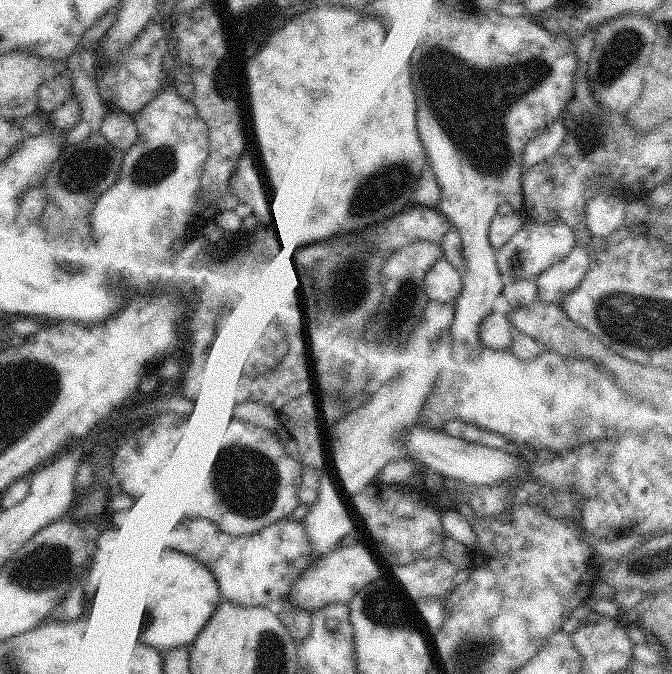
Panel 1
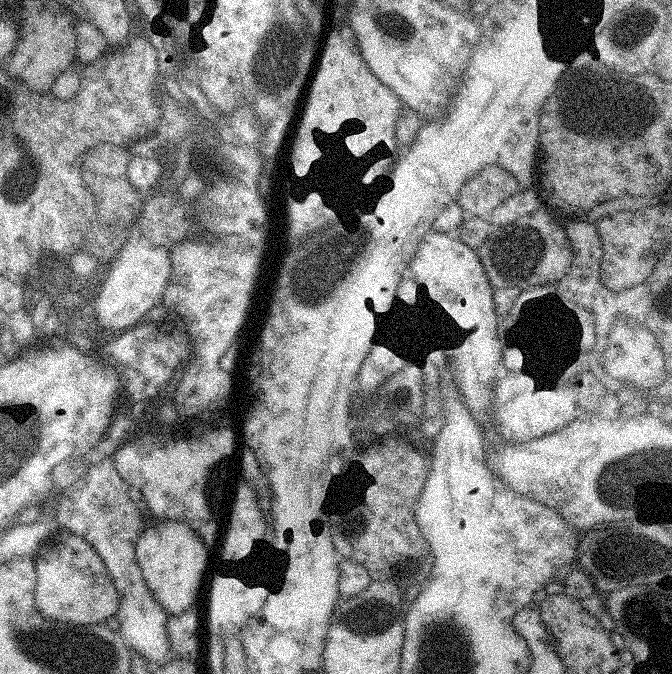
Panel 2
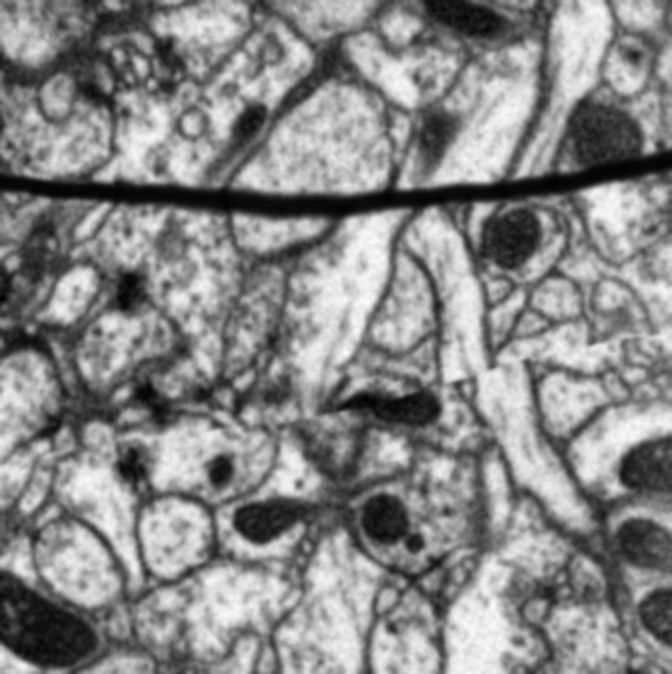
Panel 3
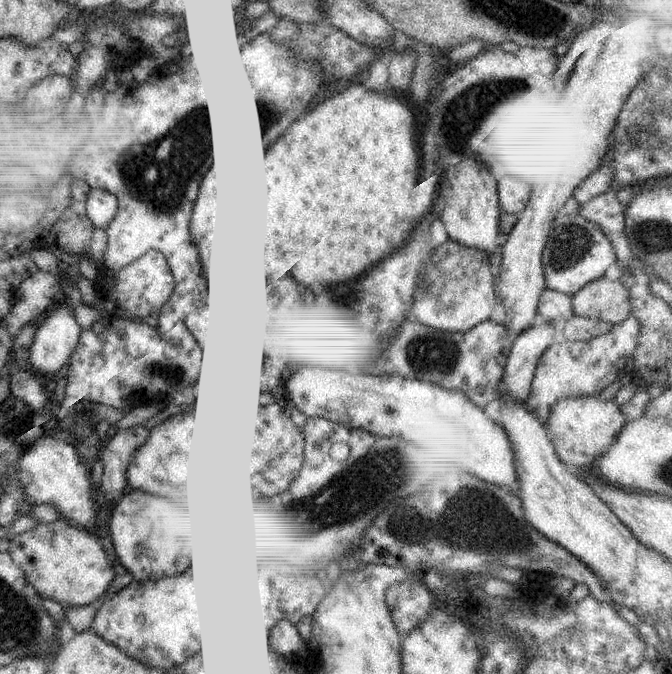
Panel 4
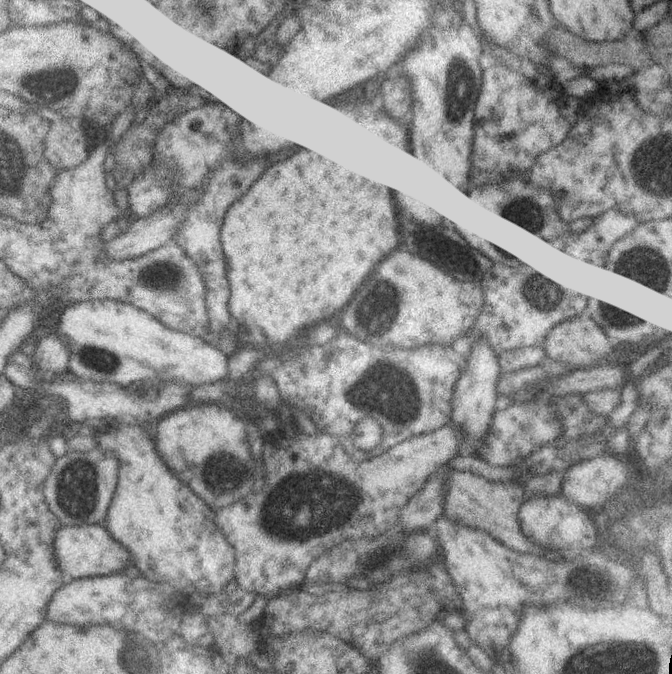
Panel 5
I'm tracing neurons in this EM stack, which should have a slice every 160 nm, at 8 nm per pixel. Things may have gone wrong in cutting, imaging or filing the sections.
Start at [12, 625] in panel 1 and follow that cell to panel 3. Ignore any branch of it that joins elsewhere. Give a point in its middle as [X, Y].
[75, 564]

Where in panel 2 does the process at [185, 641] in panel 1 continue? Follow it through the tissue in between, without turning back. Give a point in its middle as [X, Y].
[175, 562]

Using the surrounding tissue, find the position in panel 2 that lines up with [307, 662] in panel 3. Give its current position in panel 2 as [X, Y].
[273, 668]

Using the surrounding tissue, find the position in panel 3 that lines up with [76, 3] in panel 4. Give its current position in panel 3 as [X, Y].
[95, 9]

